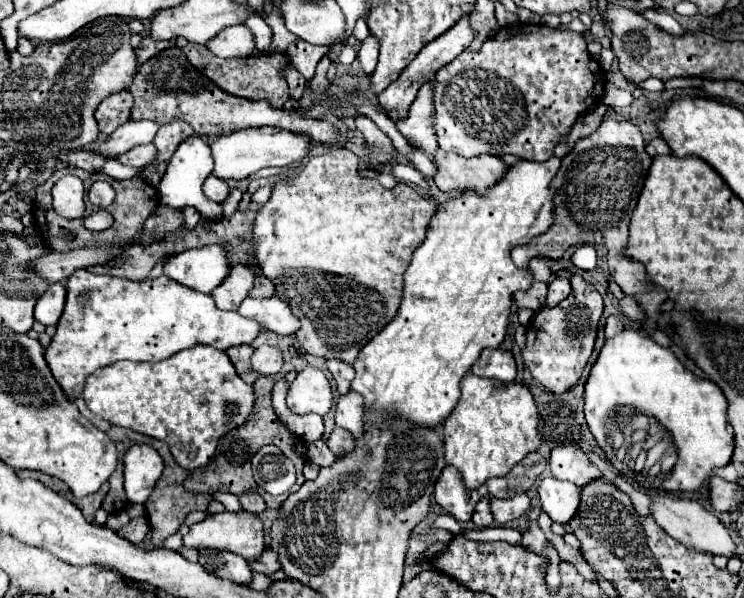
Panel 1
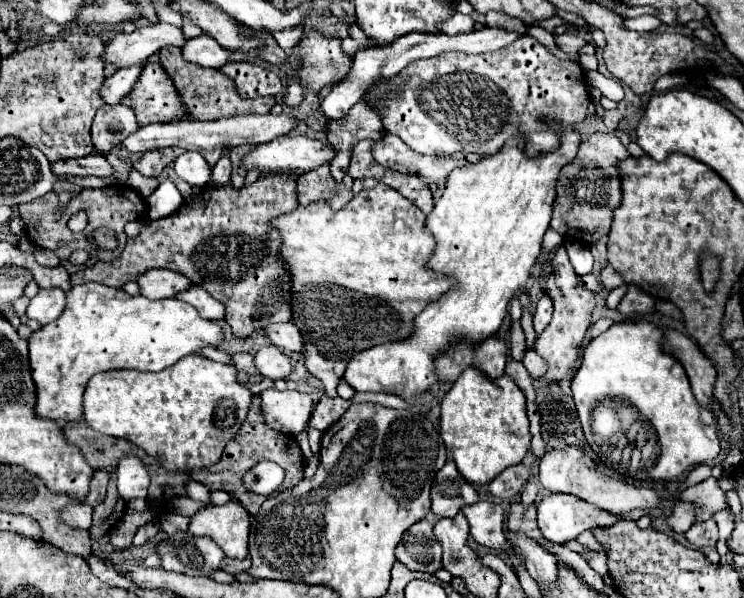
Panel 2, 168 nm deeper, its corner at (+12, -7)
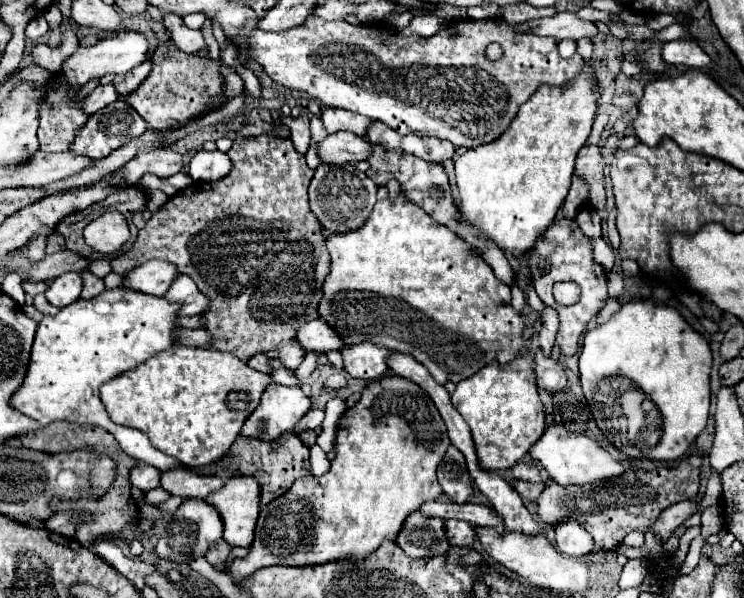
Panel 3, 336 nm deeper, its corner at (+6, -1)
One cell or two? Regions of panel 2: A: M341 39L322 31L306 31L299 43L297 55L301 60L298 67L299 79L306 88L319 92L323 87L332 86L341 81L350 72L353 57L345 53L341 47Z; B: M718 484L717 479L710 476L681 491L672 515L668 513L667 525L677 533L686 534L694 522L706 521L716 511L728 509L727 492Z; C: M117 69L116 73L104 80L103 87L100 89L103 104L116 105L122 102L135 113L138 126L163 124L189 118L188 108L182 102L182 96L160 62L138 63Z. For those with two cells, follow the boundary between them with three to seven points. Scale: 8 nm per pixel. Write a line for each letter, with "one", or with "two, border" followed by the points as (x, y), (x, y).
A: one
B: two, border (679, 500), (690, 500), (697, 507), (696, 521)
C: two, border (145, 63), (134, 86), (121, 101)

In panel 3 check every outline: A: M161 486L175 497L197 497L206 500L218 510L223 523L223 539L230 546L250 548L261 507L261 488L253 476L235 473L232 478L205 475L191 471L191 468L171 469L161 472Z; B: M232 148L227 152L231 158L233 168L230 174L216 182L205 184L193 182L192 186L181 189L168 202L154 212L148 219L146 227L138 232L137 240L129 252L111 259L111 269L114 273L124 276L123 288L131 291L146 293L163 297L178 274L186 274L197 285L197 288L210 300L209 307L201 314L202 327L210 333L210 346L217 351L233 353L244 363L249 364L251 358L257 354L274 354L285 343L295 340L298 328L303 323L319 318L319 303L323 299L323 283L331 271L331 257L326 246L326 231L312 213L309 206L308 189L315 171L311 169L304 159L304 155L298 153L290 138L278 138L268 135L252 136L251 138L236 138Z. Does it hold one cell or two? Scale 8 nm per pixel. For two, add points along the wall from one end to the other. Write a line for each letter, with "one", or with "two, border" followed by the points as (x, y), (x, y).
A: two, border (225, 479), (223, 485), (212, 491), (206, 499)
B: two, border (179, 273), (170, 262), (160, 258), (152, 258), (142, 261), (123, 275)

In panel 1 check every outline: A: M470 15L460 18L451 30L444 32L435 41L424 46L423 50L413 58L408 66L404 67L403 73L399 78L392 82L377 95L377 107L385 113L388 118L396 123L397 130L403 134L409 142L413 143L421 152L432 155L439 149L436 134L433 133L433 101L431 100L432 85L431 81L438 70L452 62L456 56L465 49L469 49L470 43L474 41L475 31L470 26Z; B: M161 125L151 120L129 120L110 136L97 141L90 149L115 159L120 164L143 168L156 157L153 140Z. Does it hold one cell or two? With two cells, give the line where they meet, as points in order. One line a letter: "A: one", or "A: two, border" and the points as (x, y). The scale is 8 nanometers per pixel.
A: two, border (430, 81), (426, 81), (419, 88), (407, 116), (396, 123)
B: two, border (152, 143), (136, 145), (120, 153), (115, 158)

